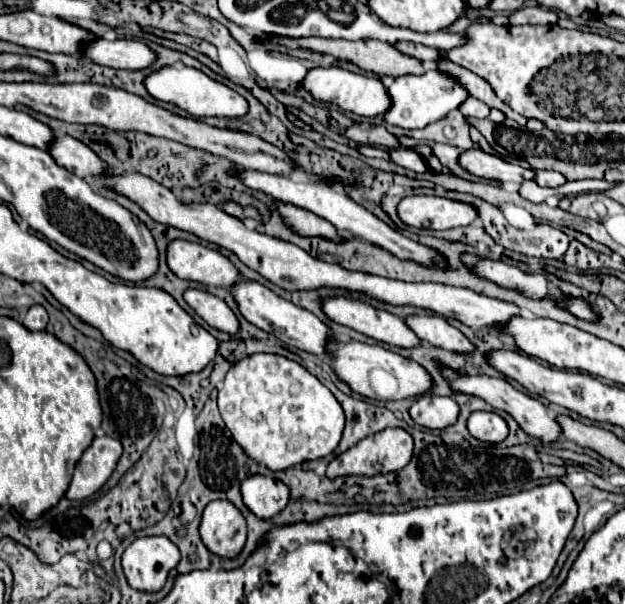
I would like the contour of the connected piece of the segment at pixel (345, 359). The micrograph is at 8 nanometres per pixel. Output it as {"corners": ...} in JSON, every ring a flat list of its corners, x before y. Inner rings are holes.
{"corners":[[329,339,327,351,333,357,333,369,335,373,349,383,349,387,369,399,375,401,395,401,395,399,407,399,407,397,419,397,425,395,433,387,431,375,415,361,387,351,379,345,365,345,355,341,339,341]]}

